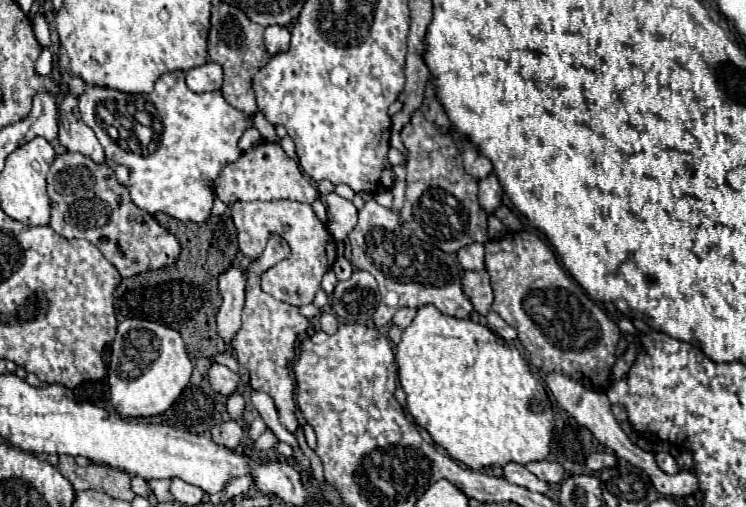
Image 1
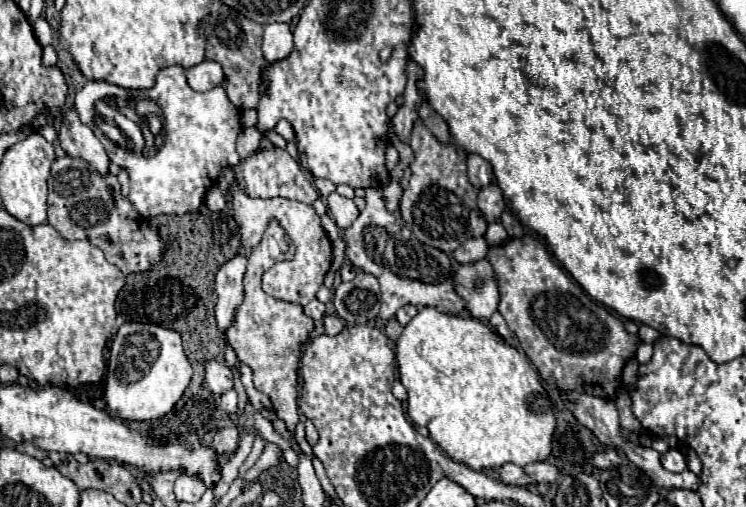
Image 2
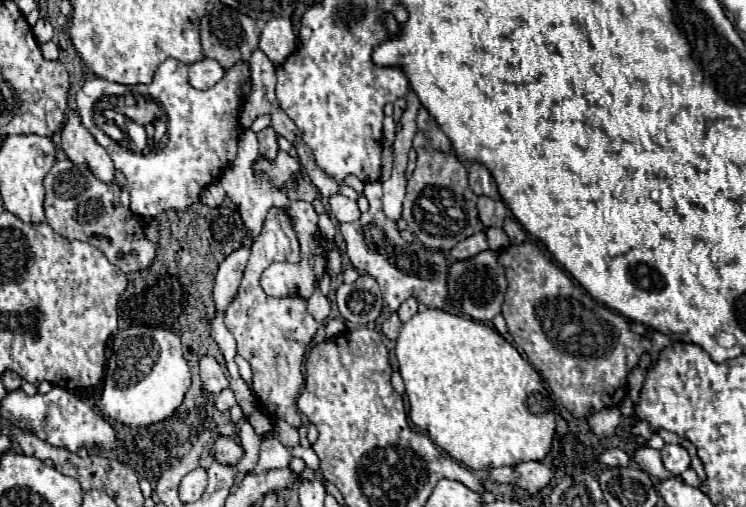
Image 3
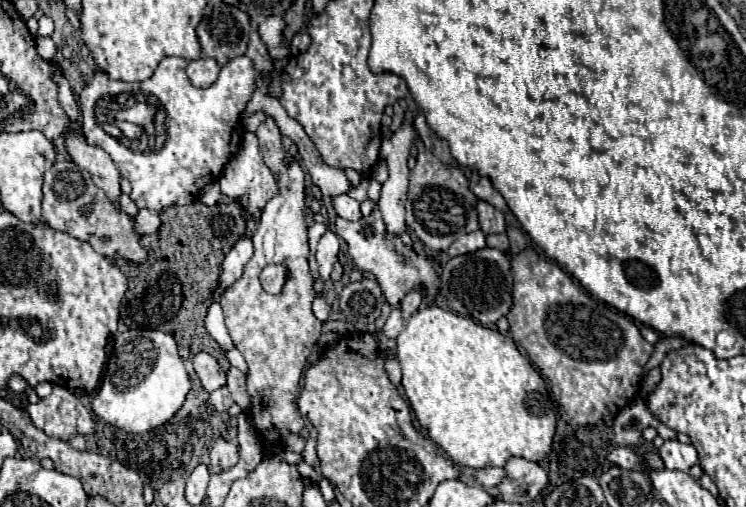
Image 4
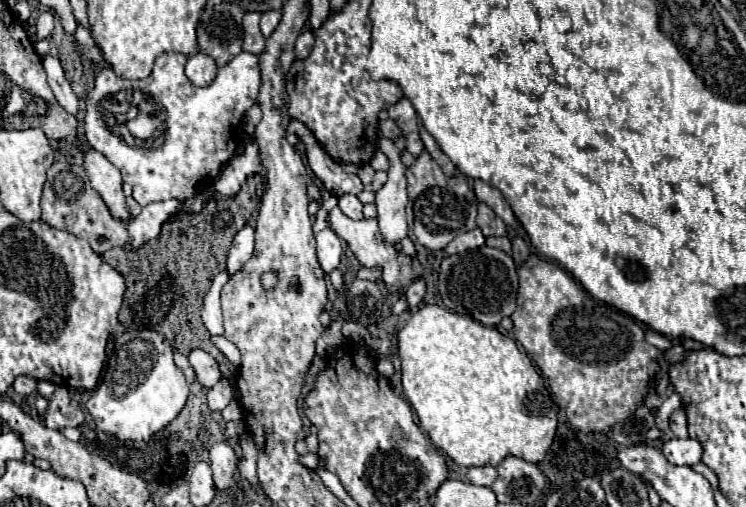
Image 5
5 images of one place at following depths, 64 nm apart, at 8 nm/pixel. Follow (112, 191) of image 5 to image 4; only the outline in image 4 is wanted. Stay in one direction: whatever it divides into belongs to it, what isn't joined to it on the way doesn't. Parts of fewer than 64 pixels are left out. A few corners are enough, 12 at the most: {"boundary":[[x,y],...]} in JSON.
{"boundary":[[74,130],[66,134],[72,160],[92,176],[110,202],[120,202],[120,172]]}

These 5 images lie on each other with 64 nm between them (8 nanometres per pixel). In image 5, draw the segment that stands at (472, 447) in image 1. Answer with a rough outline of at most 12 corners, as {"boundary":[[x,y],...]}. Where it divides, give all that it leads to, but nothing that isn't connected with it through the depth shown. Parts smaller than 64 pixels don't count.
{"boundary":[[426,304],[402,388],[458,466],[534,464],[558,406],[510,336]]}

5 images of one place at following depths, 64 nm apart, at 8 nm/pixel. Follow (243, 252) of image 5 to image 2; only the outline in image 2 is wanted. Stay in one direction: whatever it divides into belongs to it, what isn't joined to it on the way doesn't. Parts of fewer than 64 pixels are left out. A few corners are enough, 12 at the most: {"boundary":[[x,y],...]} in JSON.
{"boundary":[[236,254],[216,274],[216,320],[230,326],[242,302],[244,254]]}

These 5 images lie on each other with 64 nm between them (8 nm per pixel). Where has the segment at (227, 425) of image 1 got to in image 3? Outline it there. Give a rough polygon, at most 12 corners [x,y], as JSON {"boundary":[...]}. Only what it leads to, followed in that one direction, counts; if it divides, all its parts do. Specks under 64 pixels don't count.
{"boundary":[[220,436],[212,452],[218,464],[236,464],[242,446],[236,440]]}

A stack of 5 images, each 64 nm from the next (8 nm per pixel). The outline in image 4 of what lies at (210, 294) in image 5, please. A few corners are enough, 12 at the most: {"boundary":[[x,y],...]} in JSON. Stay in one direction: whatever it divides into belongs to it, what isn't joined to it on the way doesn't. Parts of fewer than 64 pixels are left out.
{"boundary":[[210,302],[204,326],[222,346],[232,348],[232,340],[224,326],[222,308]]}

